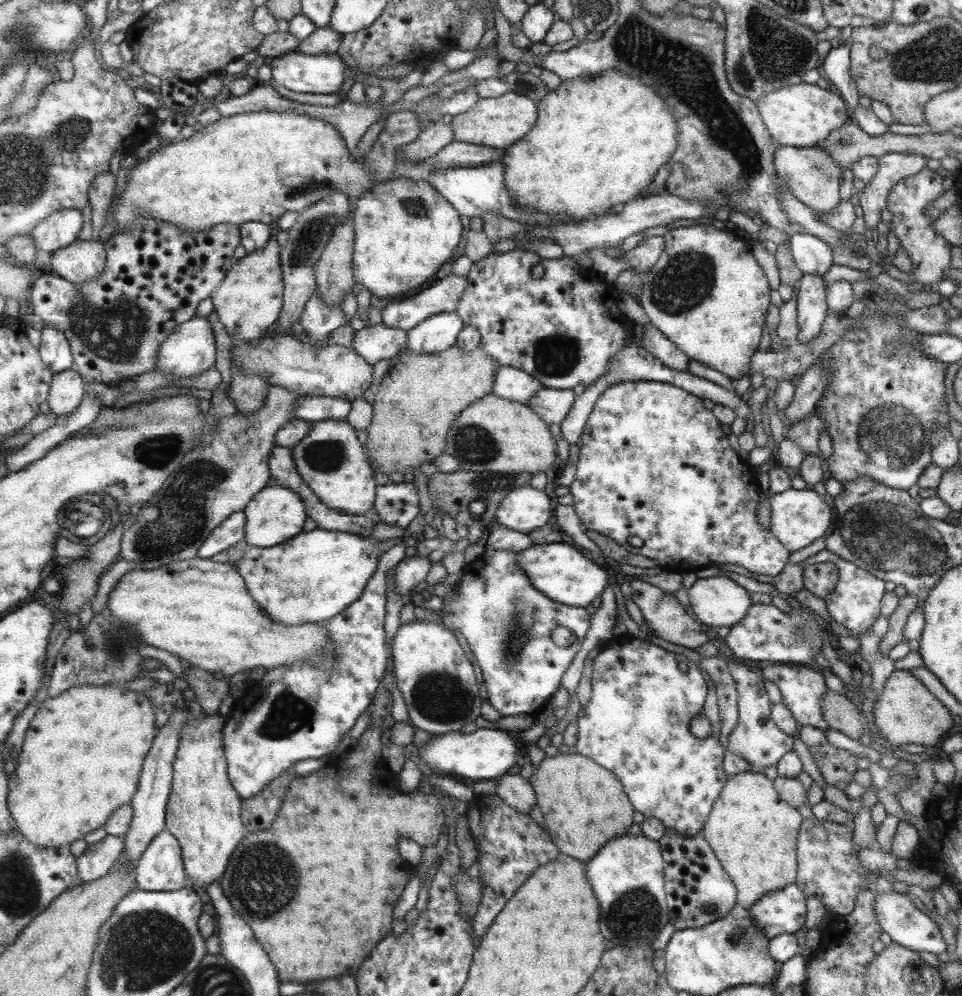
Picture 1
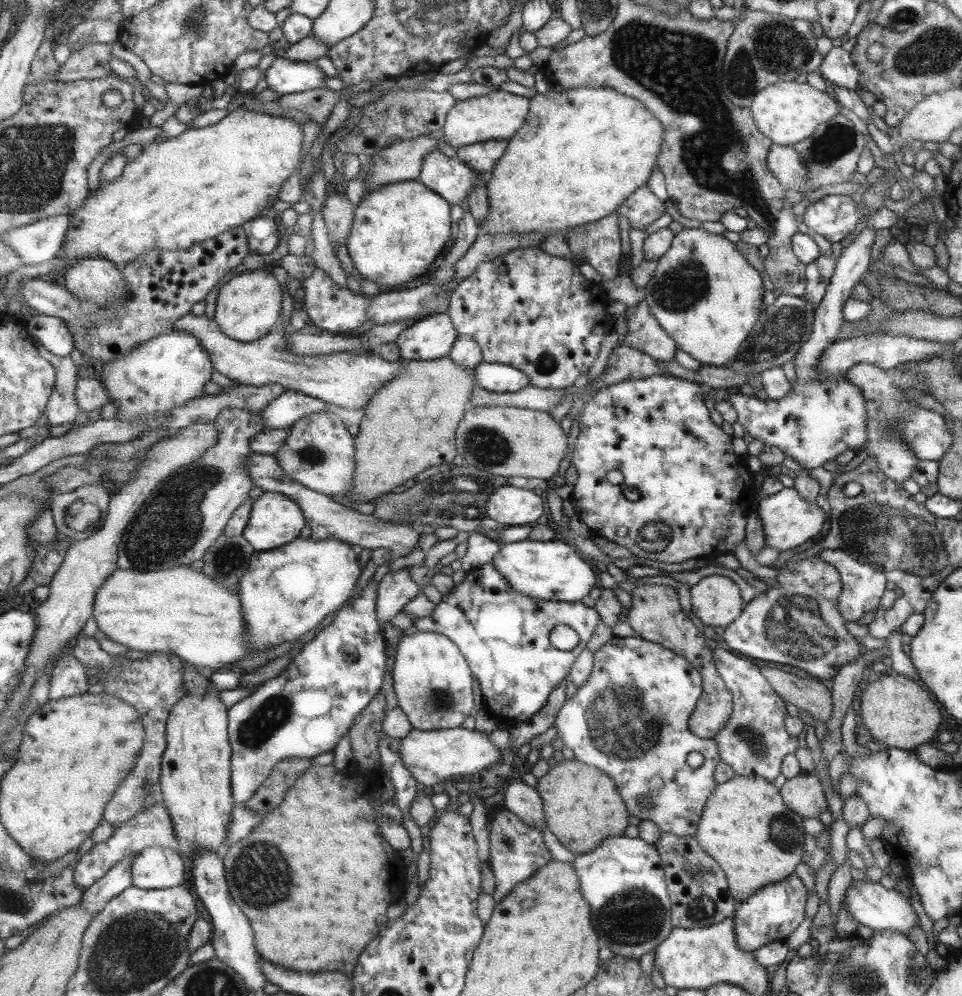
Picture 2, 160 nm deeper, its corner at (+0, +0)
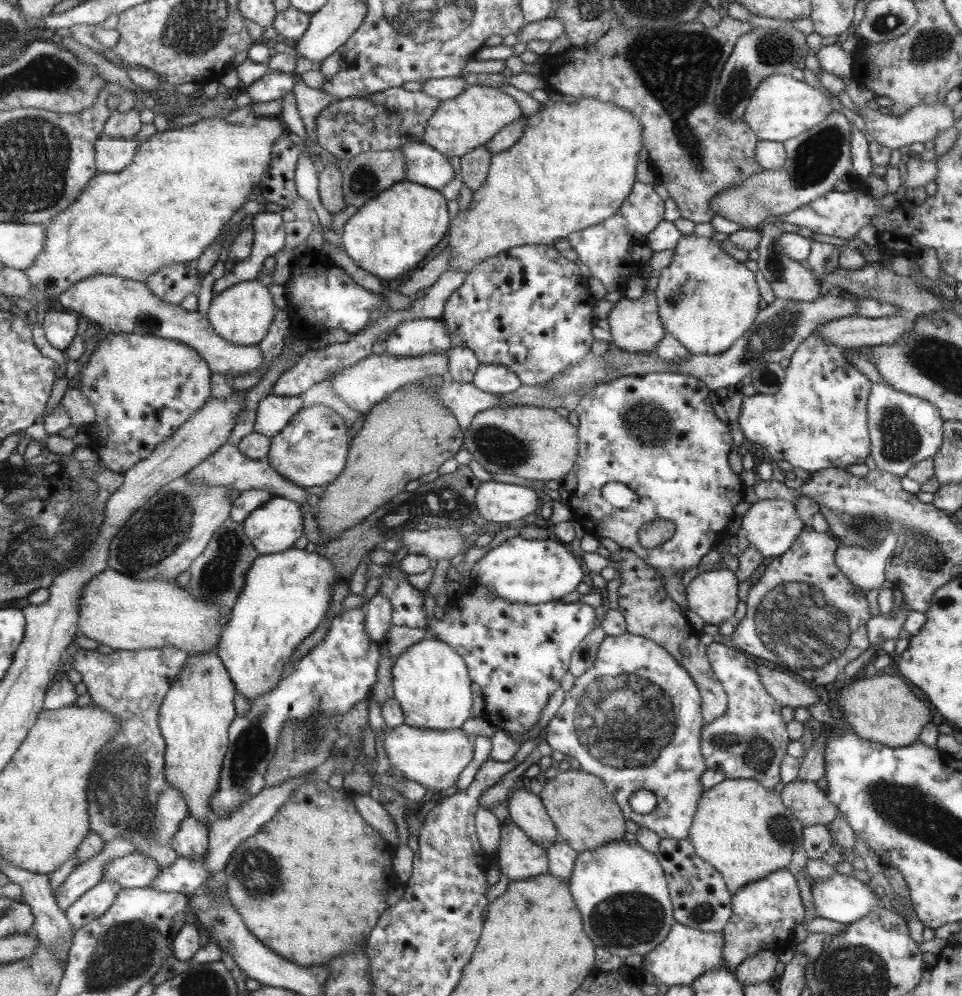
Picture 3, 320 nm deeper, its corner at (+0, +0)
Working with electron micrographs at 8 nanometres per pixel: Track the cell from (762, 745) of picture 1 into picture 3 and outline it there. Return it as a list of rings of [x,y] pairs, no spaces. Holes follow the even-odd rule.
[[[715,641],[707,645],[707,656],[714,675],[726,692],[727,703],[719,718],[701,728],[700,747],[706,770],[721,772],[725,779],[753,779],[767,789],[773,789],[780,781],[780,766],[790,741],[786,724],[779,715],[782,705],[767,694],[759,681],[755,659],[748,659],[737,648]]]

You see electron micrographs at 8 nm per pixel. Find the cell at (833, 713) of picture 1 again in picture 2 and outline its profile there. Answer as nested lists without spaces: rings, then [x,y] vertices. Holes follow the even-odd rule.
[[[763,667],[761,671],[782,701],[805,710],[813,719],[825,722],[830,717],[831,693],[818,680],[797,677],[777,668]]]

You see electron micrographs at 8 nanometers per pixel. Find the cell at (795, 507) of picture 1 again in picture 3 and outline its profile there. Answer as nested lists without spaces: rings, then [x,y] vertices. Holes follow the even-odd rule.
[[[761,499],[750,504],[747,511],[741,517],[745,540],[749,547],[753,547],[761,554],[761,557],[779,557],[788,551],[797,536],[801,534],[802,528],[806,526],[794,508],[793,501],[789,500],[767,500]]]

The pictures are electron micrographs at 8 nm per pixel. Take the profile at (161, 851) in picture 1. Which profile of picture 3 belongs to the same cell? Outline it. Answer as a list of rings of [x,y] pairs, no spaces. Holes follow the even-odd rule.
[[[139,852],[110,860],[104,866],[104,880],[120,882],[123,889],[149,887],[158,879],[163,866]]]

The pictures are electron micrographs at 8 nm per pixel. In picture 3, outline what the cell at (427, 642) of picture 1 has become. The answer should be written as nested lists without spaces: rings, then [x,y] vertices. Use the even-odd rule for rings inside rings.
[[[425,636],[417,643],[406,648],[393,660],[390,672],[392,697],[399,703],[403,715],[403,724],[429,730],[459,729],[469,718],[471,712],[471,682],[465,670],[466,663],[445,641]]]

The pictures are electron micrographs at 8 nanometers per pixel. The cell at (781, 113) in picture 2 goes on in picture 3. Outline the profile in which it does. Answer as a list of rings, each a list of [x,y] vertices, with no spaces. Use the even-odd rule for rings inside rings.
[[[782,74],[767,76],[751,96],[742,120],[757,134],[759,142],[765,140],[782,144],[785,140],[802,135],[814,124],[823,123],[831,114],[828,99],[813,87],[811,80],[799,82],[790,75]]]

